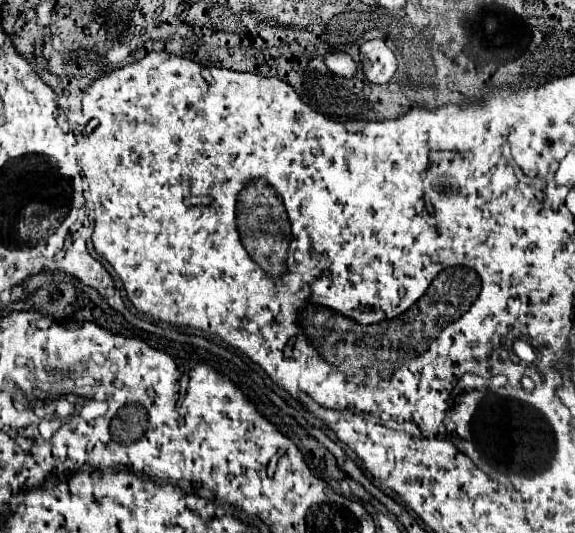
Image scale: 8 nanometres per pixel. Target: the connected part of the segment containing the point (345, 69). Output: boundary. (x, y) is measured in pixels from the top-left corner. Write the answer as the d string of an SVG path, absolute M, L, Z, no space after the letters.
M329 52L327 58L325 58L325 66L333 74L339 74L339 76L345 76L345 78L351 78L355 74L355 62L345 52Z

